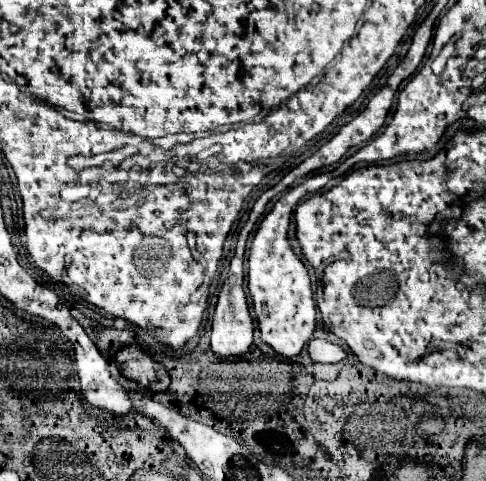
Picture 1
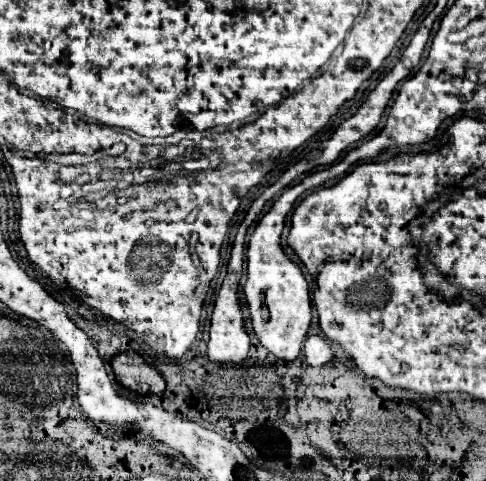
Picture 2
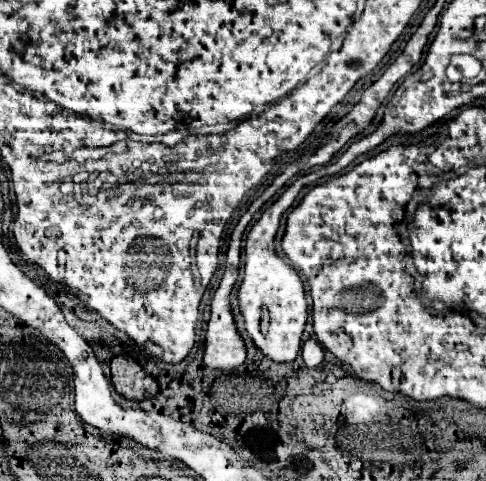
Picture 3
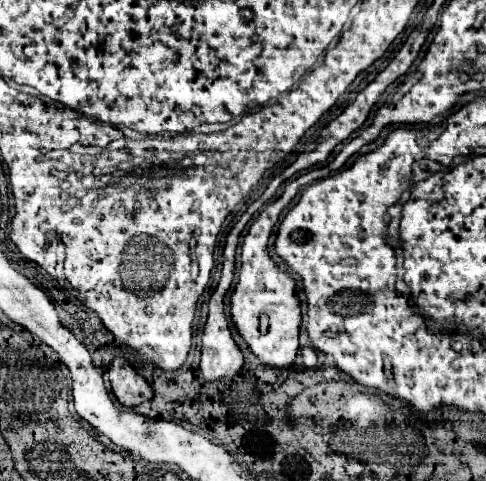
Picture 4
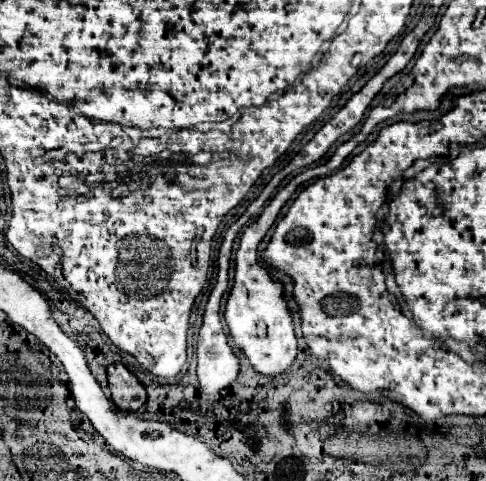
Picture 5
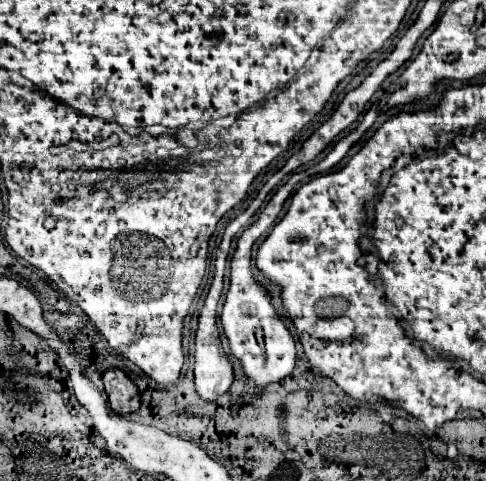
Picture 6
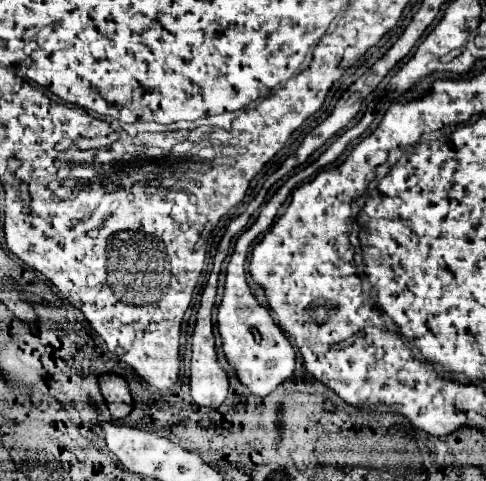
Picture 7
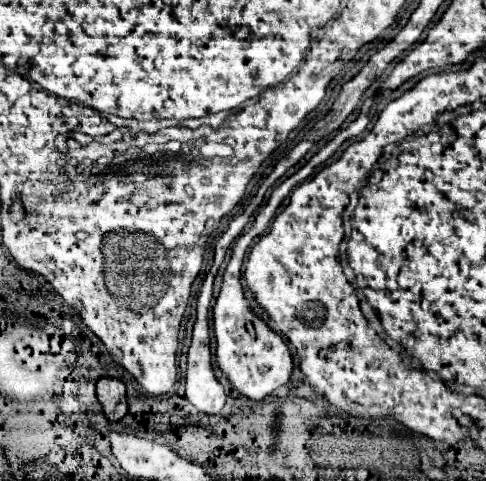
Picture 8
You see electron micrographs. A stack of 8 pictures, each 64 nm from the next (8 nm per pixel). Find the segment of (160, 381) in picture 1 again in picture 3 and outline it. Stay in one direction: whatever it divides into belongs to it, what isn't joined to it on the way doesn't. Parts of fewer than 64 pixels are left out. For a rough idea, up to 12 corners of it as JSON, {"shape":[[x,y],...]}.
{"shape":[[114,356],[116,390],[128,400],[154,398],[156,378],[132,356]]}

